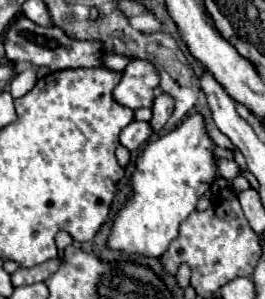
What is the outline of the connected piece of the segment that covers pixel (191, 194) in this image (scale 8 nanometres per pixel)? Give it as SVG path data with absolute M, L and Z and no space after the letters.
M194 112L178 128L144 148L132 176L134 196L116 216L108 246L126 254L140 252L144 256L162 256L168 244L178 236L180 222L196 210L200 196L218 178L214 142L208 136L206 120L200 112Z

